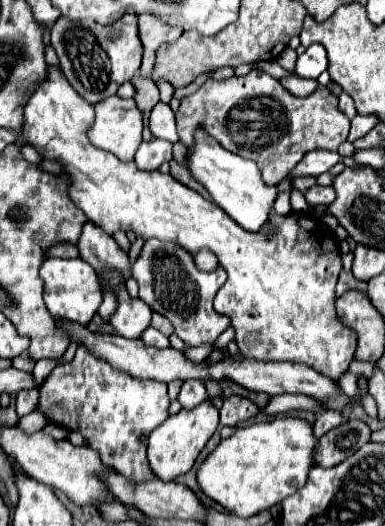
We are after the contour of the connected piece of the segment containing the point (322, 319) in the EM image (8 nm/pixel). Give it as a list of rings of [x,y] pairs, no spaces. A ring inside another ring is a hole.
[[[50,68],[48,82],[44,80],[30,96],[24,108],[24,118],[24,136],[28,138],[28,142],[44,158],[64,164],[64,174],[72,182],[72,202],[88,216],[90,222],[100,226],[106,234],[114,234],[118,228],[124,232],[134,230],[144,240],[170,240],[184,246],[192,254],[196,254],[200,248],[210,248],[216,254],[220,266],[228,274],[228,280],[214,298],[214,310],[232,320],[232,328],[236,332],[234,342],[238,344],[238,350],[244,358],[256,358],[264,362],[300,362],[332,378],[334,382],[338,382],[342,374],[348,372],[356,350],[356,332],[346,328],[334,310],[334,288],[342,270],[342,262],[332,232],[328,232],[320,220],[316,222],[314,218],[296,212],[288,216],[272,214],[264,230],[256,234],[246,232],[236,222],[232,222],[232,218],[228,218],[228,214],[224,214],[224,210],[220,210],[214,202],[204,200],[196,190],[186,188],[170,174],[162,174],[158,170],[138,170],[134,162],[122,162],[114,154],[92,146],[86,132],[94,122],[94,106],[76,96],[76,90],[72,90],[68,80],[56,68]],[[270,226],[276,226],[278,232],[272,238],[266,238],[266,230]]]

